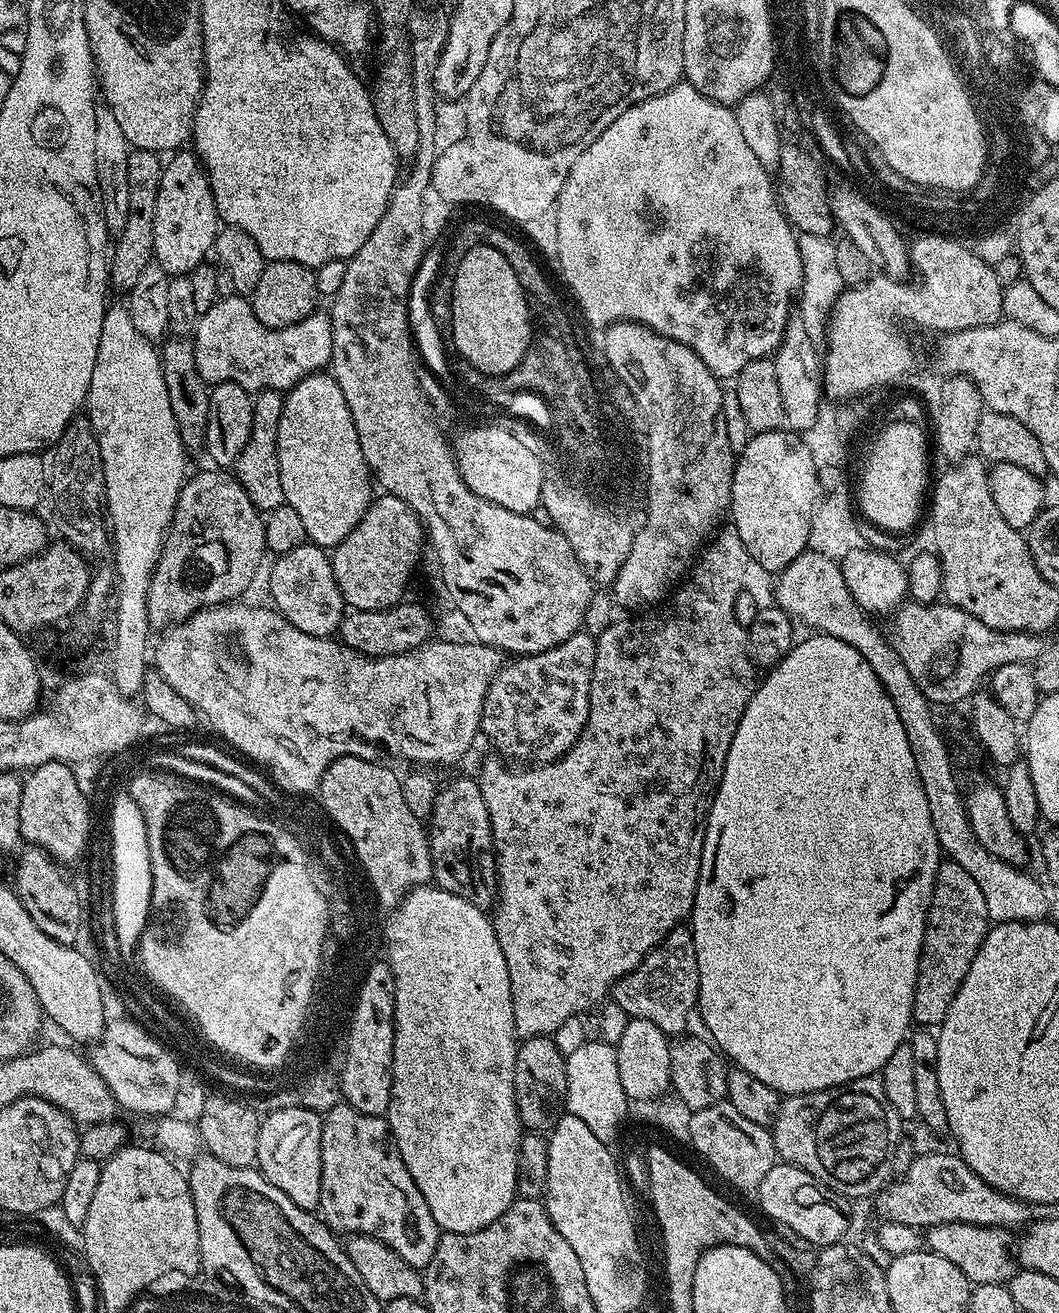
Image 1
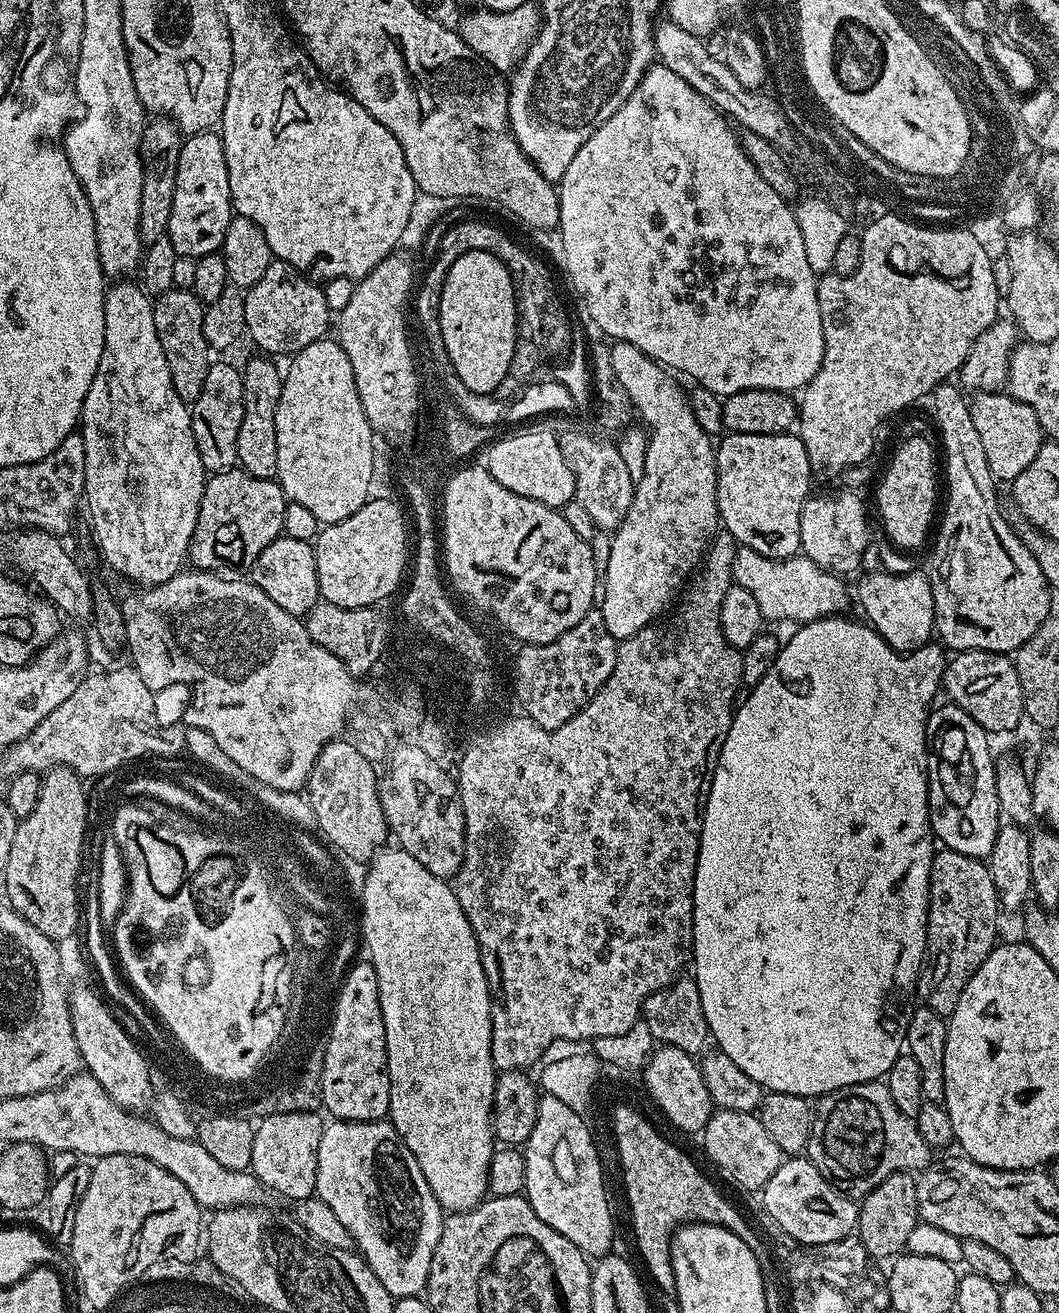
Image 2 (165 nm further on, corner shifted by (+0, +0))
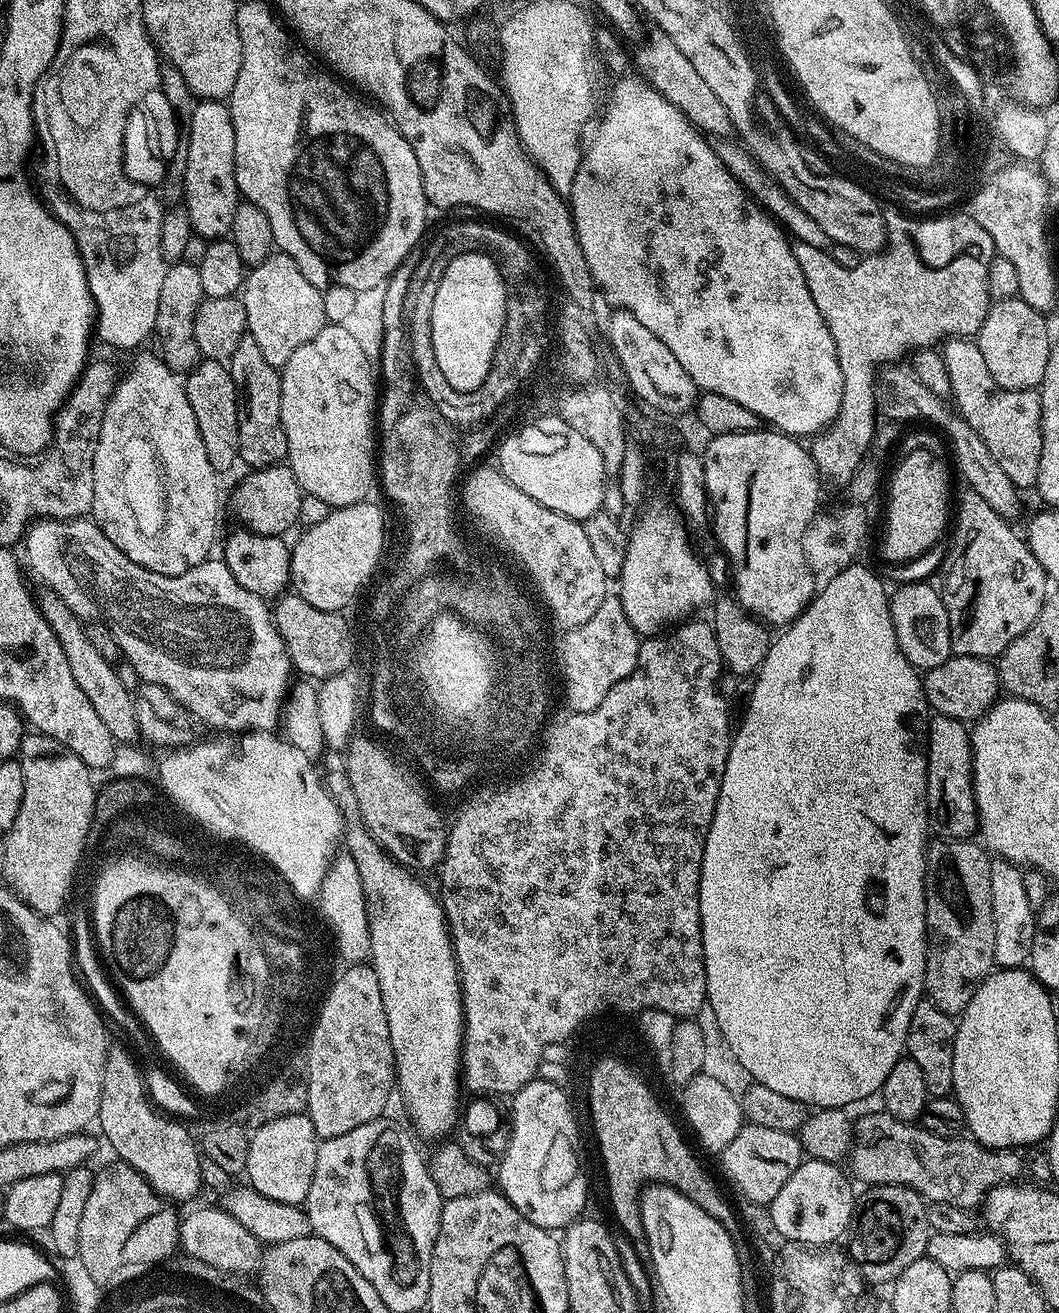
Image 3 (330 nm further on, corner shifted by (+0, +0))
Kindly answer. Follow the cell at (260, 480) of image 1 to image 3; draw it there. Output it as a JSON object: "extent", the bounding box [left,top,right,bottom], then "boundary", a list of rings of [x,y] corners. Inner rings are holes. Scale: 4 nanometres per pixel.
{"extent":[230,334,287,469],"boundary":[[[245,334],[242,342],[238,342],[238,350],[234,350],[230,361],[230,371],[236,391],[240,397],[240,421],[238,422],[238,446],[240,447],[240,460],[248,463],[249,469],[268,468],[271,464],[279,464],[287,457],[286,434],[282,426],[282,398],[280,397],[280,372],[262,355],[262,349],[254,338]]]}

